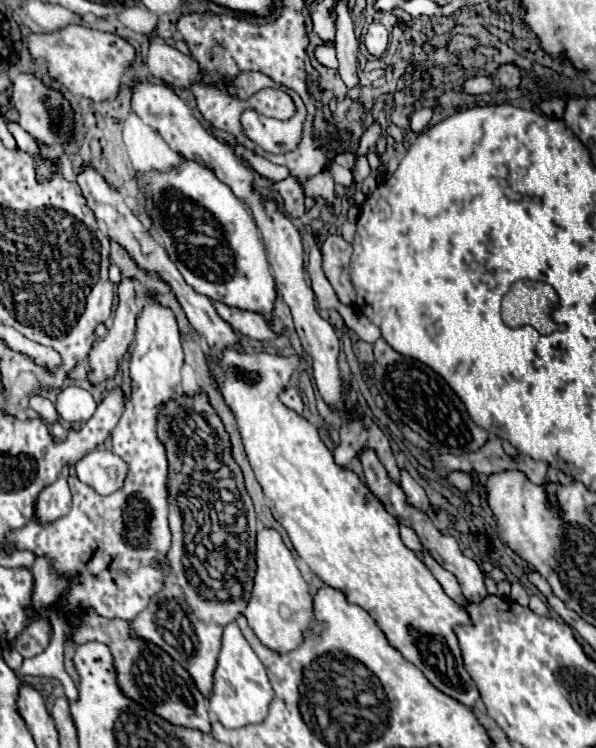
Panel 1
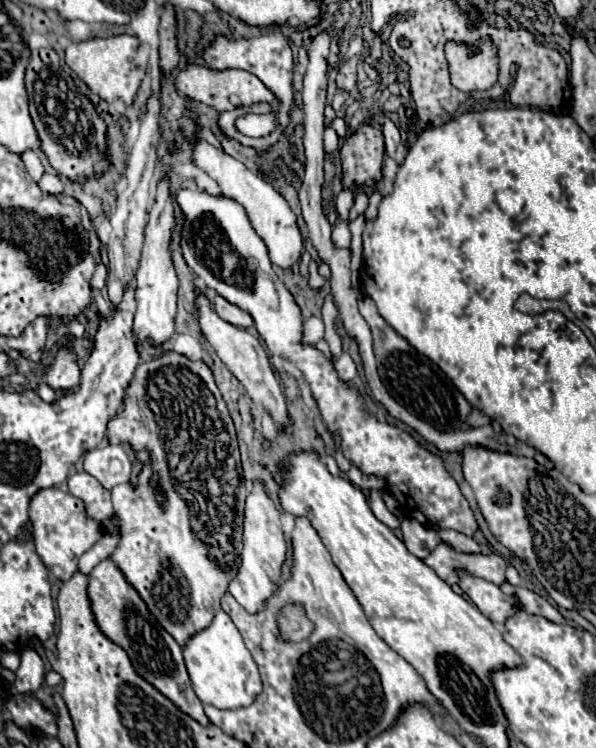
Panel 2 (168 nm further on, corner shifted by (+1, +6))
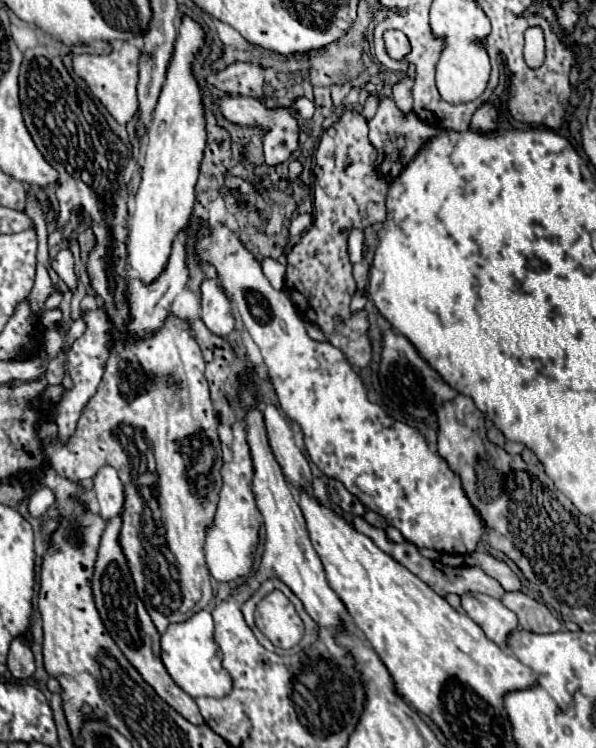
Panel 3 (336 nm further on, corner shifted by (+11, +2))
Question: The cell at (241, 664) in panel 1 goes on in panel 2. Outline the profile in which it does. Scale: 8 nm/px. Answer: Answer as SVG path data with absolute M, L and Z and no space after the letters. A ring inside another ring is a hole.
M223 610L215 614L209 628L195 634L187 642L187 646L183 648L183 656L193 682L193 690L203 704L211 704L223 710L247 708L263 690L257 664L251 652L247 652L247 646L243 644L243 638L239 636L233 620Z

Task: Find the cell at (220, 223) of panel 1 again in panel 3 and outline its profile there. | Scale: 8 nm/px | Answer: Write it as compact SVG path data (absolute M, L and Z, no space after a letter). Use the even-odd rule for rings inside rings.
M201 222L197 258L203 264L215 266L217 278L221 280L225 294L233 300L237 312L243 318L245 328L249 330L251 338L263 354L263 360L269 368L269 378L275 386L279 406L285 412L285 418L299 424L305 438L307 454L311 462L321 470L321 474L339 480L353 496L359 498L359 502L367 510L373 510L383 516L389 526L395 526L403 534L403 538L415 544L417 548L435 548L437 552L445 554L471 554L487 532L487 528L479 512L465 496L459 476L449 468L445 458L429 450L421 432L391 418L379 404L373 404L367 398L365 382L353 370L345 354L329 342L313 340L305 332L305 322L299 318L289 296L269 284L261 270L261 264L225 224L217 226L215 232L211 232L209 226Z

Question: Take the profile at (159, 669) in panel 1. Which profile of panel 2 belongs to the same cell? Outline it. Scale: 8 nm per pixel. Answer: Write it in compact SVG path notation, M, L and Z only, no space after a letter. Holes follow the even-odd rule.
M109 558L91 570L87 594L91 600L91 612L95 616L95 624L111 642L115 642L127 652L135 672L141 678L145 678L151 686L155 686L163 696L167 696L181 712L185 712L199 724L207 726L209 720L203 712L201 700L193 692L181 646L149 614L145 602L139 598L135 588L123 578L119 568Z

